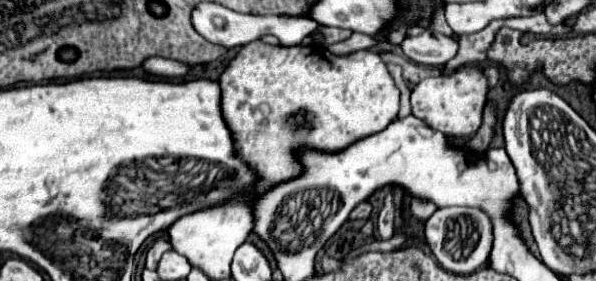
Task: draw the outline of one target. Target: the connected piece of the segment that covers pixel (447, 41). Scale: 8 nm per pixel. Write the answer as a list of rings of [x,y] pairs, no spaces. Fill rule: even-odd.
[[[423,31],[417,37],[407,37],[401,43],[403,53],[419,63],[419,65],[429,65],[429,67],[443,67],[449,59],[455,57],[457,53],[457,39],[435,33],[435,31]]]

